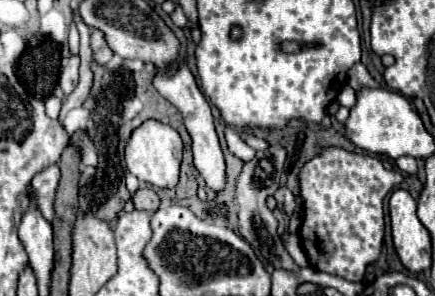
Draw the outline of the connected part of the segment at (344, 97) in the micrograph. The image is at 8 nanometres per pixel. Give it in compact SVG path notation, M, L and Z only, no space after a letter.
M349 85L343 86L342 91L339 92L337 98L340 105L349 109L352 108L356 103L355 91L349 87Z

